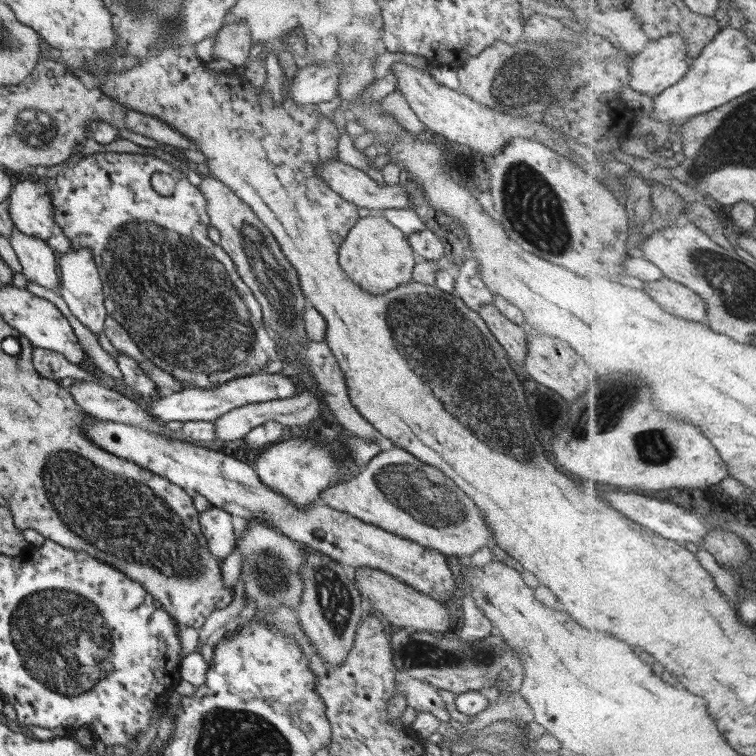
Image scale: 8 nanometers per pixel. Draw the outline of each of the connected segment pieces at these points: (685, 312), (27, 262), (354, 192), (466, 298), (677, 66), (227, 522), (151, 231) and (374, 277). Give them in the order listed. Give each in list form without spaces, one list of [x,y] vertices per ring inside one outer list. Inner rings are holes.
[[[665,276],[656,282],[644,282],[644,291],[670,314],[696,322],[708,321],[709,306],[706,299],[680,282]]]
[[[15,228],[9,242],[22,265],[23,276],[30,283],[53,291],[59,282],[56,268],[59,255],[46,241],[28,236]]]
[[[341,161],[326,162],[318,168],[318,177],[344,201],[358,208],[381,210],[406,210],[412,208],[402,182],[379,186],[364,170],[353,168]]]
[[[473,258],[465,261],[454,273],[455,287],[452,294],[460,297],[472,311],[479,314],[483,306],[493,303],[493,294],[482,283],[480,267]]]
[[[674,33],[658,40],[650,40],[645,49],[635,57],[631,67],[632,77],[628,83],[634,90],[654,99],[671,86],[679,85],[688,76],[696,59],[691,57],[690,52],[691,44],[685,34]]]
[[[216,506],[199,515],[199,525],[206,537],[210,552],[219,560],[233,553],[235,548],[232,515]]]
[[[96,152],[90,156],[82,156],[80,160],[74,160],[68,166],[64,166],[64,170],[58,172],[54,178],[42,178],[38,180],[41,186],[46,189],[50,199],[52,199],[52,211],[57,231],[62,230],[62,234],[70,240],[70,250],[80,250],[81,248],[89,248],[100,279],[103,283],[104,302],[107,313],[121,324],[130,338],[136,343],[140,352],[148,358],[153,365],[162,368],[169,372],[176,378],[183,382],[185,388],[212,388],[219,384],[224,384],[229,380],[234,380],[248,375],[255,375],[263,368],[266,368],[268,362],[277,360],[278,354],[276,353],[276,342],[270,336],[267,327],[263,323],[263,316],[260,303],[256,300],[252,290],[244,283],[240,276],[237,274],[237,269],[233,264],[233,260],[224,252],[224,249],[216,244],[208,234],[210,217],[208,214],[208,202],[201,193],[199,186],[191,184],[187,176],[182,176],[172,170],[172,166],[168,163],[156,158],[155,156],[148,156],[148,154],[118,154],[116,152]],[[154,173],[170,173],[173,174],[175,179],[175,189],[172,196],[160,196],[157,194],[150,179]]]
[[[383,216],[358,219],[339,248],[339,264],[344,273],[372,294],[384,294],[408,283],[418,261],[407,235]]]

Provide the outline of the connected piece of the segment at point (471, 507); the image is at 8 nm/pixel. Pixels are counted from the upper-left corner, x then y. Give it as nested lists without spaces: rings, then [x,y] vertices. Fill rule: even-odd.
[[[387,445],[369,460],[356,477],[325,488],[318,501],[386,532],[462,560],[485,546],[495,545],[494,533],[481,510],[456,483],[439,468],[423,463],[396,446]],[[376,474],[380,474],[380,488]]]

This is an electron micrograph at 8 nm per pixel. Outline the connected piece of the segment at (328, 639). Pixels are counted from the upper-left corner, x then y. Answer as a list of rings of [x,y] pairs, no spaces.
[[[308,553],[305,564],[299,570],[305,587],[302,600],[295,610],[302,631],[314,645],[316,653],[332,666],[338,666],[346,661],[348,653],[354,647],[356,629],[364,616],[360,606],[362,596],[354,580],[346,576],[342,565],[332,557],[320,557]]]

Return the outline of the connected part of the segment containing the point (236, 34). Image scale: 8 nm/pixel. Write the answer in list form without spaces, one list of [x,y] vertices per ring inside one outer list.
[[[233,22],[216,32],[214,60],[228,60],[234,68],[243,66],[252,48],[251,34],[245,22]]]

